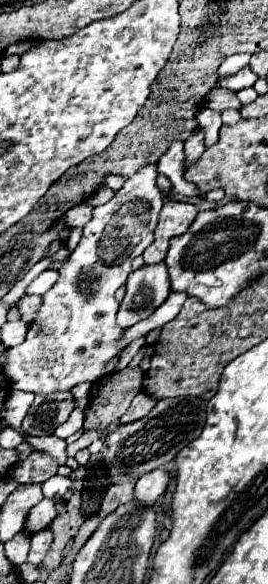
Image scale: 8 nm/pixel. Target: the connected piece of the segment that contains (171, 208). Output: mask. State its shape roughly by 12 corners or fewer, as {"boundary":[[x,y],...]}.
{"boundary":[[167,201],[155,241],[143,253],[147,265],[163,263],[171,237],[195,221],[195,205]]}

